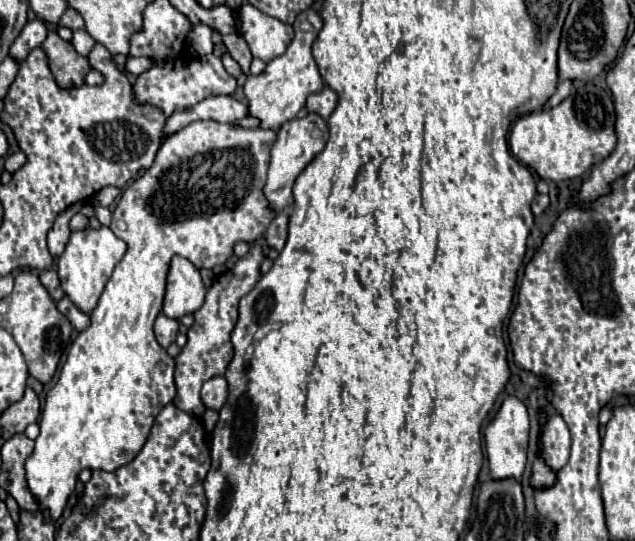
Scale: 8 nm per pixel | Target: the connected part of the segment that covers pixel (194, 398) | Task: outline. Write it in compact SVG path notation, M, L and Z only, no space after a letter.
M251 245L245 257L237 259L237 263L219 275L213 285L207 289L205 303L199 311L193 313L195 321L187 331L187 345L181 349L181 353L175 357L175 389L177 395L173 403L181 407L181 411L201 417L205 413L205 405L201 403L199 391L201 385L217 375L223 375L227 371L227 365L233 359L233 345L231 345L231 331L237 323L239 317L239 299L247 295L255 283L261 279L261 261L263 261L263 247L261 245Z

